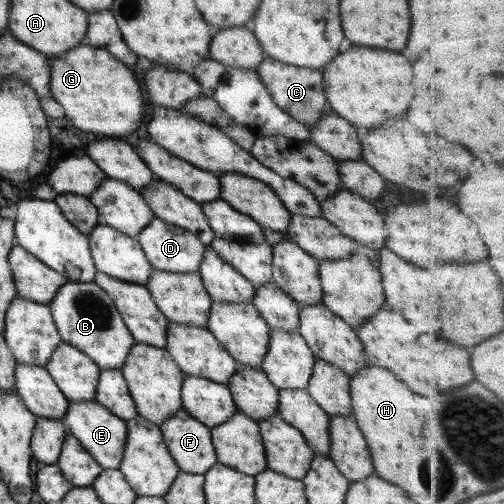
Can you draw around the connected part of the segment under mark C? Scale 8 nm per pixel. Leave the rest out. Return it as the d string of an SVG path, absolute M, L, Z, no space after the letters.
M265 56L255 69L257 77L267 89L271 101L277 108L288 114L290 118L300 122L303 126L315 126L326 114L331 114L332 109L327 103L322 85L322 71L309 68L298 68L282 64L282 62L269 59Z

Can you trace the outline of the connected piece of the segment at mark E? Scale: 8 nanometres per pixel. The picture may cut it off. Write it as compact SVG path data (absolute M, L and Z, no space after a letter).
M94 400L69 403L62 420L67 432L71 433L71 436L79 441L79 444L102 469L110 468L115 470L119 468L127 440L126 421L112 415L109 410L94 402Z

